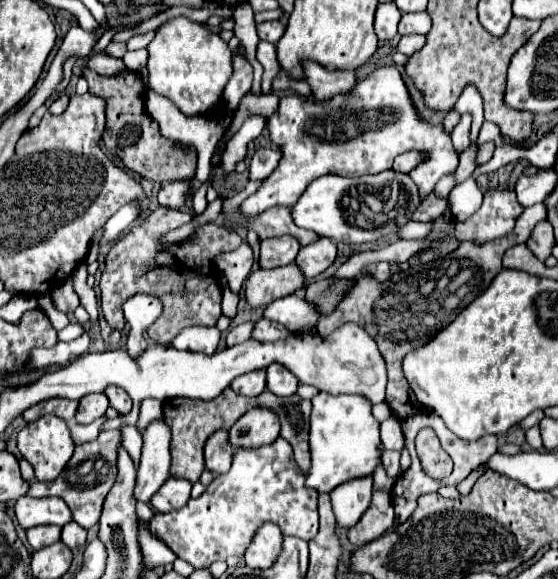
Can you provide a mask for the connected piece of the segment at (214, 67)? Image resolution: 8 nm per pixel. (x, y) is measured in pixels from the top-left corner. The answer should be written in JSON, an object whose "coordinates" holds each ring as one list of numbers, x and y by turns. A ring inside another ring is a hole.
{"coordinates":[[186,17,166,21,148,45,148,83,150,89,168,97,182,115,200,117,218,105,224,87,234,71,232,51,218,33,210,33,204,25,192,23]]}

